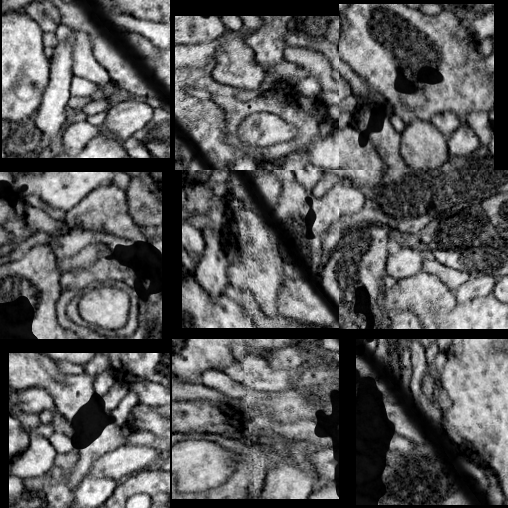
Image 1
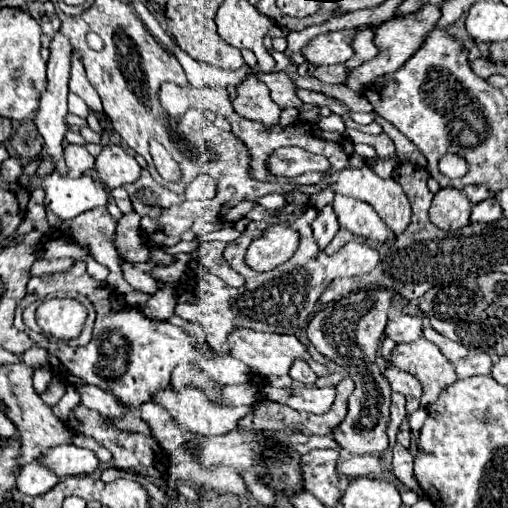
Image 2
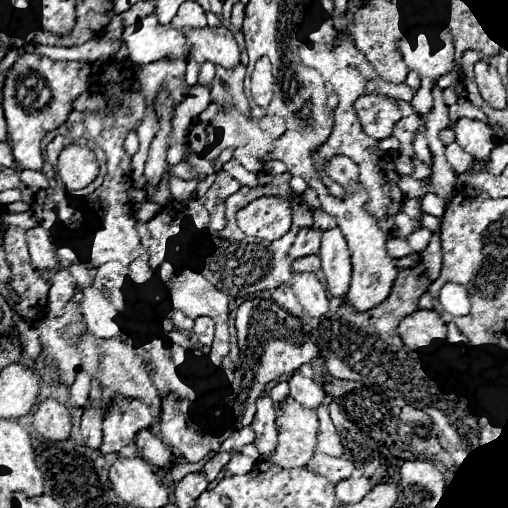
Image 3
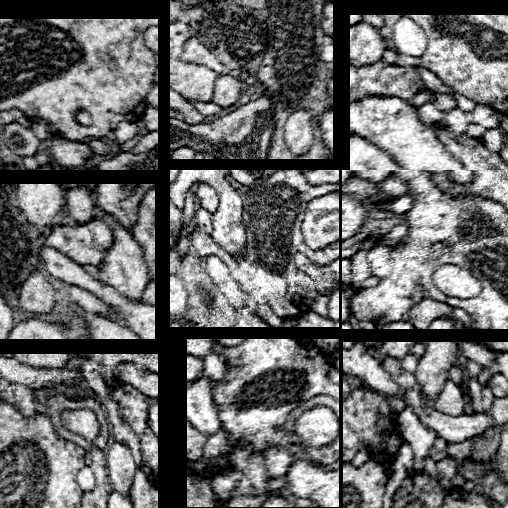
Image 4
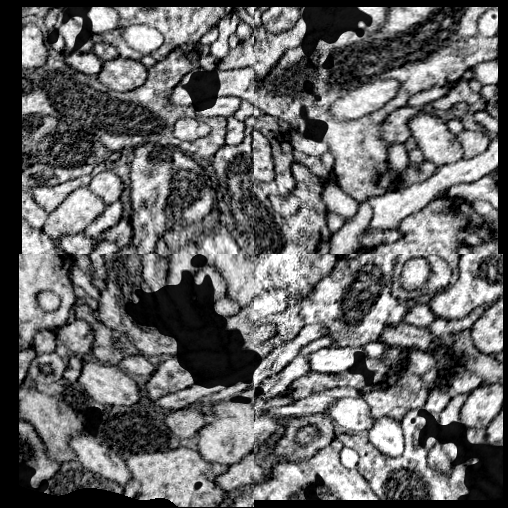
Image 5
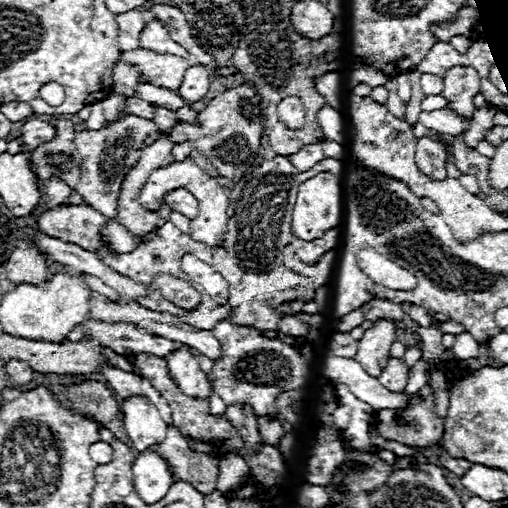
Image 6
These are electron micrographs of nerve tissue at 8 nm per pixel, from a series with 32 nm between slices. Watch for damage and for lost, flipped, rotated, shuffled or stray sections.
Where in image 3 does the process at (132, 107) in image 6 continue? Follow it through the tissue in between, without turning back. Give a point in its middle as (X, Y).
(241, 438)

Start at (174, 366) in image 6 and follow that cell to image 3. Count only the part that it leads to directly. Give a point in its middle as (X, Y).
(41, 256)

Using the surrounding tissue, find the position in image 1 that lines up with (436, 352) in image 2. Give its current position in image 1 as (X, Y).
(438, 282)

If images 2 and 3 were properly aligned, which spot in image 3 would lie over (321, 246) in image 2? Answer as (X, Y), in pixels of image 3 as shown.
(294, 252)

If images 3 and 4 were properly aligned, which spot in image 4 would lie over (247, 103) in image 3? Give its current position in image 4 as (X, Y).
(426, 286)

